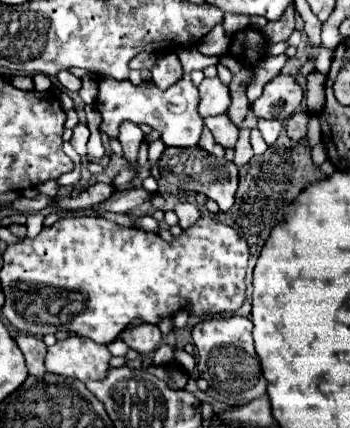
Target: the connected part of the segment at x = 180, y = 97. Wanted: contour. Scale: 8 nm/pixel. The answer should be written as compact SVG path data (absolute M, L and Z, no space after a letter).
M184 44L178 48L178 58L182 64L183 76L172 84L168 90L158 90L152 82L146 86L144 82L140 86L130 84L130 80L112 80L112 78L100 78L100 92L96 98L96 108L102 114L102 124L100 130L106 132L110 138L118 138L118 128L124 120L134 122L134 124L148 124L154 130L160 132L162 142L166 146L196 146L202 134L202 118L196 112L198 104L198 88L192 84L190 74L197 69L205 69L211 65L217 65L219 56L204 56L198 52L196 44Z

